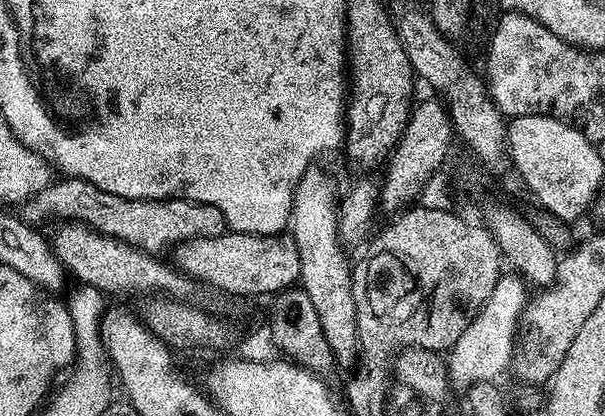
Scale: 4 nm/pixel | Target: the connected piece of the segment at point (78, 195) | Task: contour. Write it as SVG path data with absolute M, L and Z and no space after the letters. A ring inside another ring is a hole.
M65 177L60 181L44 187L24 204L24 214L30 220L67 219L63 221L87 226L100 235L150 253L161 253L164 247L170 248L184 239L215 237L227 230L223 213L210 203L194 203L191 199L128 199L115 197L115 193L107 193L86 179Z

